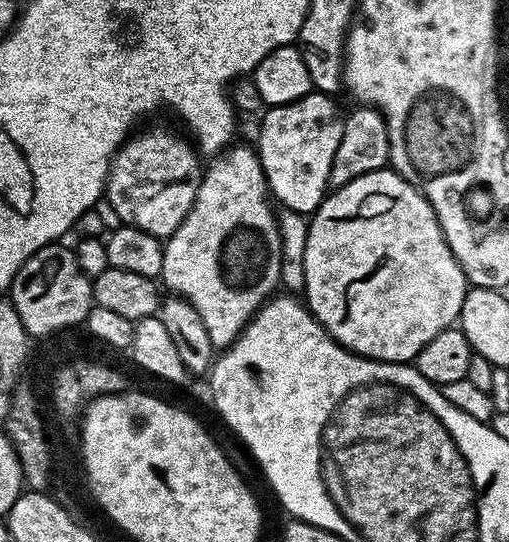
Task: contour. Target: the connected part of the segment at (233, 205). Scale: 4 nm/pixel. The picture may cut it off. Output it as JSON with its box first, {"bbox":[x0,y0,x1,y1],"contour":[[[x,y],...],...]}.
{"bbox":[161,143,285,351],"contour":[[[235,143],[212,161],[215,162],[208,169],[206,166],[202,170],[199,190],[189,215],[185,215],[181,227],[166,238],[161,281],[171,288],[168,290],[174,296],[184,297],[193,307],[197,307],[197,315],[201,315],[201,323],[205,323],[209,339],[216,350],[222,351],[239,338],[259,308],[278,290],[275,288],[283,273],[285,250],[281,247],[277,213],[274,208],[271,210],[272,202],[258,152],[252,146],[250,149],[247,145]]]}

